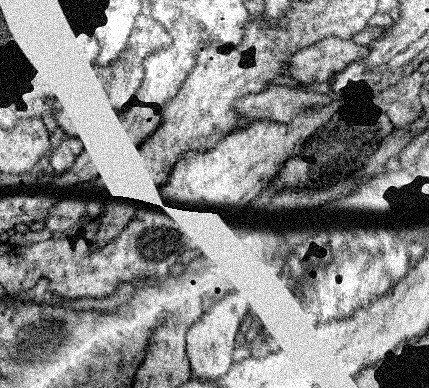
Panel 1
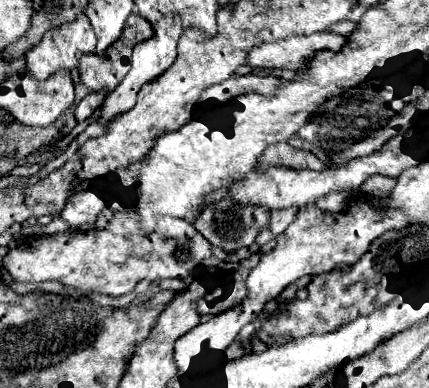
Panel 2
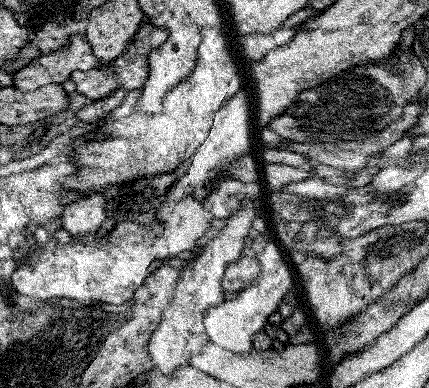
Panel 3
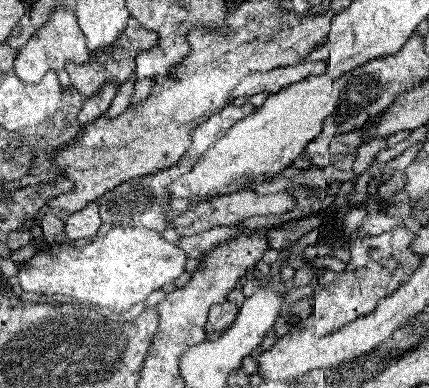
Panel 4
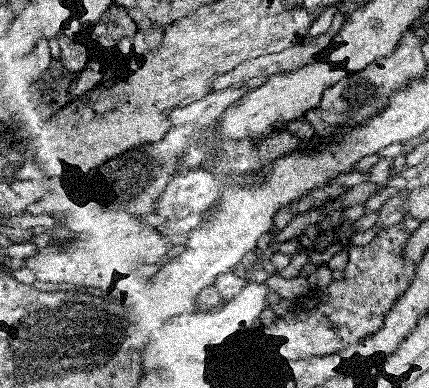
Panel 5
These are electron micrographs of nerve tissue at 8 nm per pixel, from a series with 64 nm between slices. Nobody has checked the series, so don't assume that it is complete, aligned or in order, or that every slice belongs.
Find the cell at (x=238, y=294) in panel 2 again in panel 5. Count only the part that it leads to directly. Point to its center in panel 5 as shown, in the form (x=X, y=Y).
(x=211, y=298)

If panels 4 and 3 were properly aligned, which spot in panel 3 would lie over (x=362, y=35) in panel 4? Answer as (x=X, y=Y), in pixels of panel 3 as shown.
(x=340, y=38)

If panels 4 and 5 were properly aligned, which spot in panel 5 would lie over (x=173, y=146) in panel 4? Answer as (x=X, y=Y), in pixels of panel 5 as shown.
(x=160, y=127)

